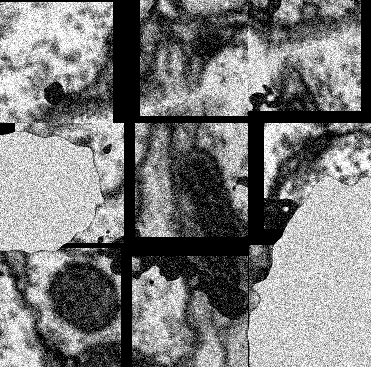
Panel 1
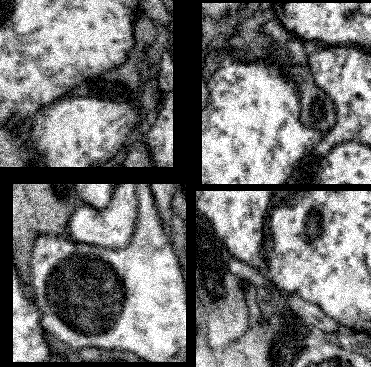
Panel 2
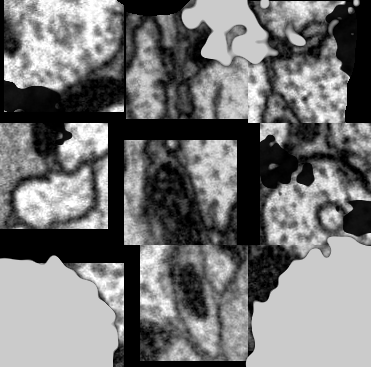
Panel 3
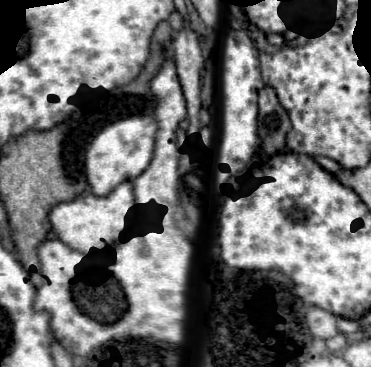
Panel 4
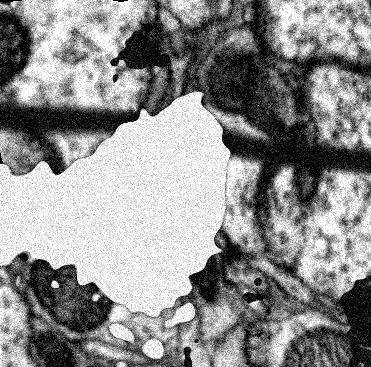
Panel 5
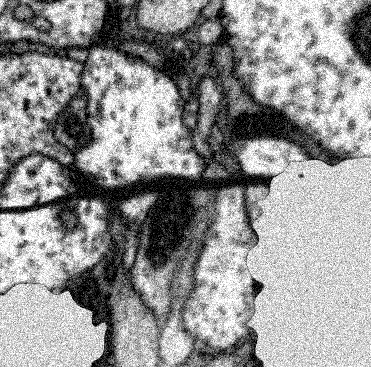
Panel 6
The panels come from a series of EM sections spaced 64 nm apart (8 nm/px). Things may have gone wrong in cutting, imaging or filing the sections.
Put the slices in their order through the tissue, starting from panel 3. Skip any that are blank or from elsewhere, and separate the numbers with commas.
3, 4, 1, 6, 2, 5

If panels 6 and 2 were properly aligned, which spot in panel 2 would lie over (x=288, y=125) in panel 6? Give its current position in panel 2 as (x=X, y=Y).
(x=73, y=88)

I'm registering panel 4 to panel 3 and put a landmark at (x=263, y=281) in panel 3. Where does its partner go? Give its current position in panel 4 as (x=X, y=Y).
(x=228, y=295)

